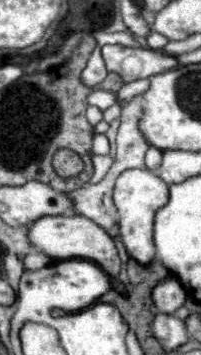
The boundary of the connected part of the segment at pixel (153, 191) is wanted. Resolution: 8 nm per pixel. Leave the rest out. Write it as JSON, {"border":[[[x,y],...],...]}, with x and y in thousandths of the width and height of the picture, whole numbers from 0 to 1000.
{"border":[[[731,473],[622,479],[572,518],[572,580],[592,597],[602,670],[642,721],[672,727],[682,738],[751,738],[751,727],[771,727],[761,614],[771,614],[771,597],[831,575],[831,563],[841,563],[831,518]]]}

